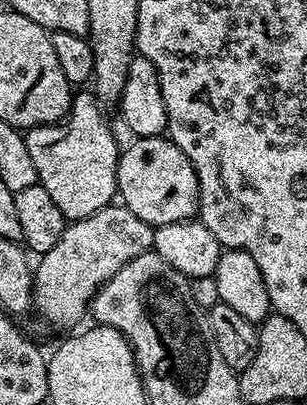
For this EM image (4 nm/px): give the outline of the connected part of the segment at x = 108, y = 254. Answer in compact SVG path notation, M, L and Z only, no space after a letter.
M121 203L108 204L96 211L96 215L88 215L88 219L69 222L60 235L60 243L37 258L32 294L36 313L38 309L50 325L76 324L82 316L87 316L90 302L101 285L108 283L124 263L153 250L154 230L155 226L132 215Z

